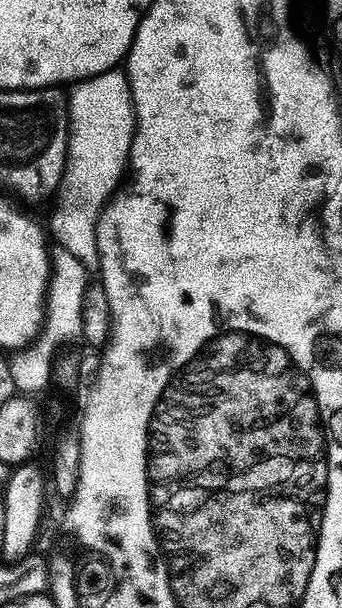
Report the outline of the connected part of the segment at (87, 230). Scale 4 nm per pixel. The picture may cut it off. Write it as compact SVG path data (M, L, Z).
M119 68L87 77L71 86L68 98L68 154L64 157L64 173L60 177L56 206L52 209L51 240L74 255L87 271L100 268L96 224L100 212L113 193L120 188L128 168L128 152L132 146L132 132L136 129L136 112L132 109L132 92L128 86L128 74Z

